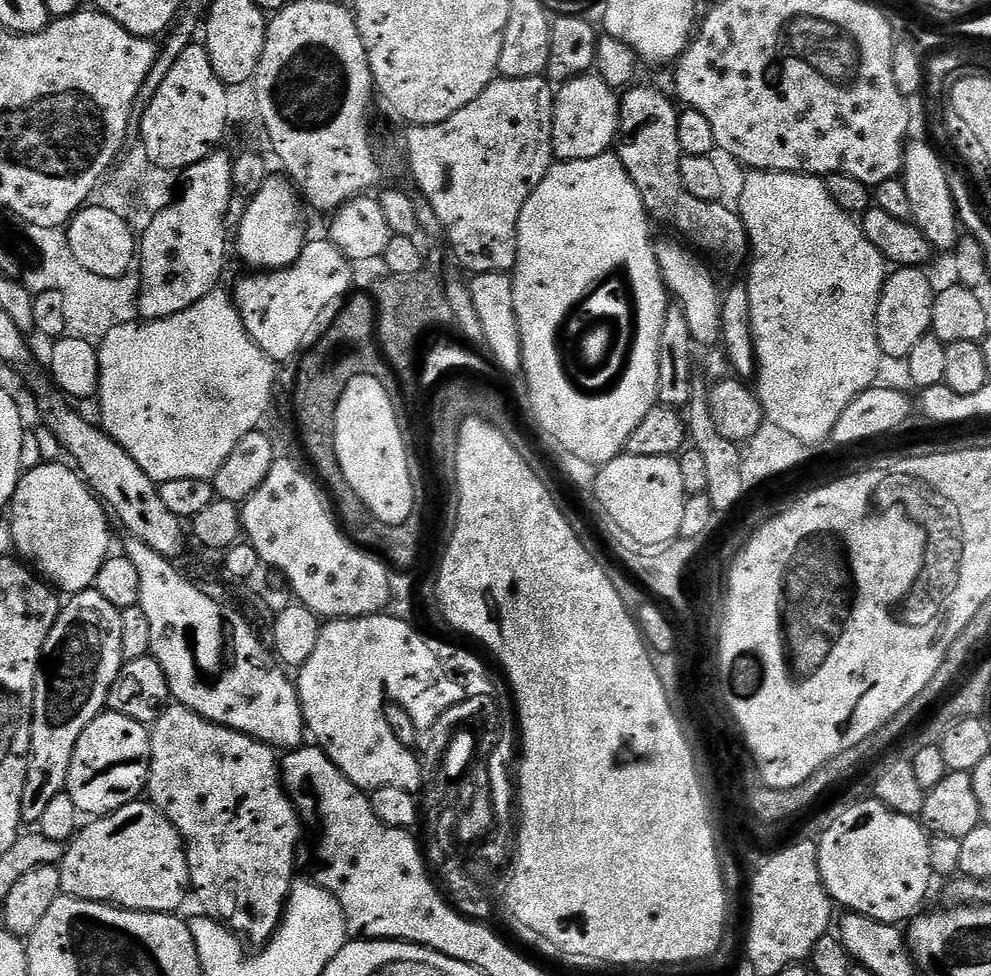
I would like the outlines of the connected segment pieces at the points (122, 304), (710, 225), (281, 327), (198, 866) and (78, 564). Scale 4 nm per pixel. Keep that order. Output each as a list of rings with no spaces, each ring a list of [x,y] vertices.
[[[29,225],[28,238],[33,248],[38,252],[38,264],[30,270],[25,269],[22,274],[22,283],[34,296],[46,290],[58,289],[65,299],[64,318],[66,329],[71,336],[80,336],[86,340],[100,340],[115,325],[131,324],[139,317],[139,294],[141,280],[139,273],[132,270],[119,280],[99,278],[89,272],[74,258],[69,248],[68,233],[64,228]]]
[[[629,87],[623,93],[620,102],[620,130],[614,152],[630,174],[634,186],[638,186],[644,209],[655,223],[657,220],[658,223],[681,232],[676,234],[683,237],[693,249],[703,253],[709,261],[717,260],[728,272],[736,272],[740,267],[743,269],[750,260],[750,245],[748,231],[739,211],[726,209],[719,202],[711,204],[702,198],[694,198],[694,194],[690,194],[690,190],[686,190],[682,183],[677,105],[671,99],[668,101],[656,88],[636,87]]]
[[[312,238],[291,267],[276,271],[260,270],[250,274],[254,276],[242,277],[236,284],[234,299],[250,338],[254,338],[257,346],[277,362],[291,356],[299,357],[305,347],[304,339],[315,330],[320,315],[335,300],[343,301],[353,291],[351,267],[348,257],[331,239]]]
[[[173,703],[165,708],[151,725],[152,737],[152,761],[148,771],[147,799],[160,811],[169,822],[180,831],[180,837],[184,839],[184,853],[188,855],[188,869],[190,870],[190,888],[197,900],[200,900],[202,909],[211,919],[218,920],[233,933],[239,934],[245,941],[253,940],[256,946],[263,946],[271,941],[282,921],[286,916],[288,896],[292,893],[292,885],[296,872],[296,847],[300,844],[300,816],[293,799],[284,791],[280,779],[280,760],[277,749],[271,744],[264,744],[253,736],[239,732],[233,728],[227,728],[221,724],[210,722],[202,718],[194,710],[183,708],[181,704]]]
[[[41,462],[36,468],[29,468],[21,475],[10,505],[12,544],[21,552],[19,555],[49,585],[55,586],[61,593],[75,594],[87,592],[95,585],[98,570],[102,570],[102,566],[108,561],[109,555],[113,551],[113,525],[110,523],[110,516],[105,505],[100,497],[89,488],[87,480],[75,467],[65,464],[64,462]]]

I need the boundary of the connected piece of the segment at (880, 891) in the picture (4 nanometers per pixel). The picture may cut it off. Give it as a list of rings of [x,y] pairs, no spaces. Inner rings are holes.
[[[875,798],[860,800],[842,809],[833,818],[832,825],[818,836],[816,857],[824,888],[839,907],[841,904],[841,909],[869,916],[883,924],[903,925],[925,907],[924,899],[932,888],[934,873],[929,839],[925,825],[917,817],[898,814]]]

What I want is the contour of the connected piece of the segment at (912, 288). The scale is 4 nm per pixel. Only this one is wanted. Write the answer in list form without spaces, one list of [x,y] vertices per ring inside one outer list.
[[[893,267],[885,275],[882,294],[878,302],[876,329],[878,330],[878,346],[885,357],[892,360],[907,361],[914,345],[929,335],[932,330],[932,315],[937,289],[932,288],[932,280],[924,273],[923,267]]]

